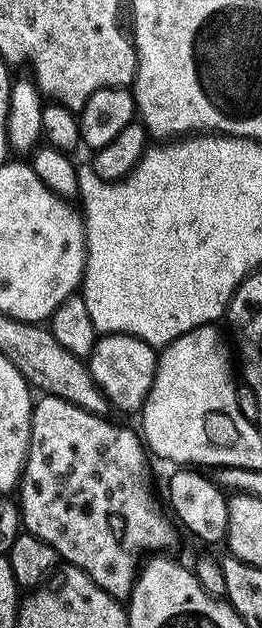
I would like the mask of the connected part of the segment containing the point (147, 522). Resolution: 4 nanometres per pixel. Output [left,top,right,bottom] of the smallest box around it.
[18,396,177,600]

